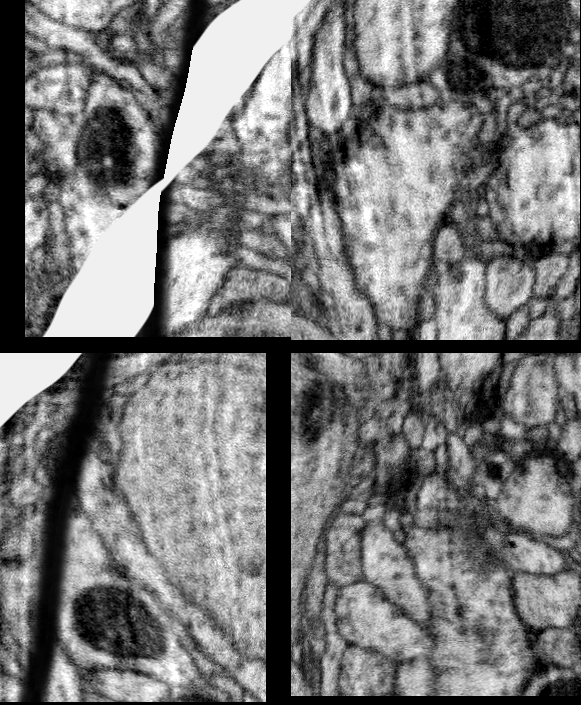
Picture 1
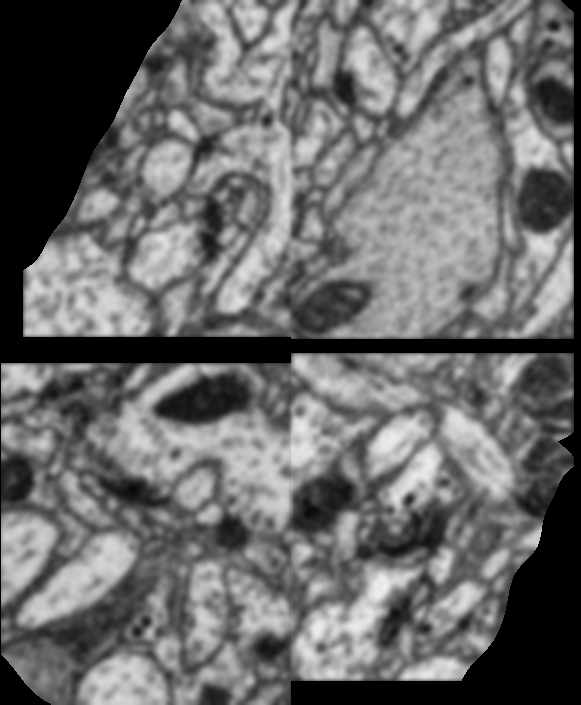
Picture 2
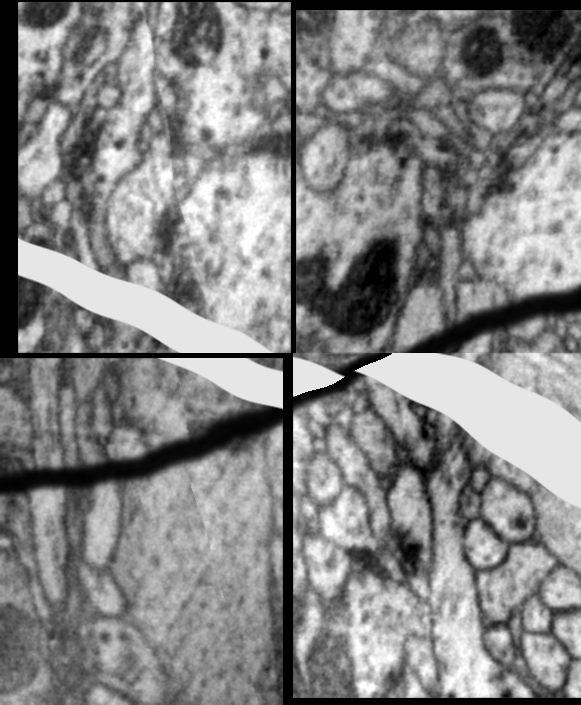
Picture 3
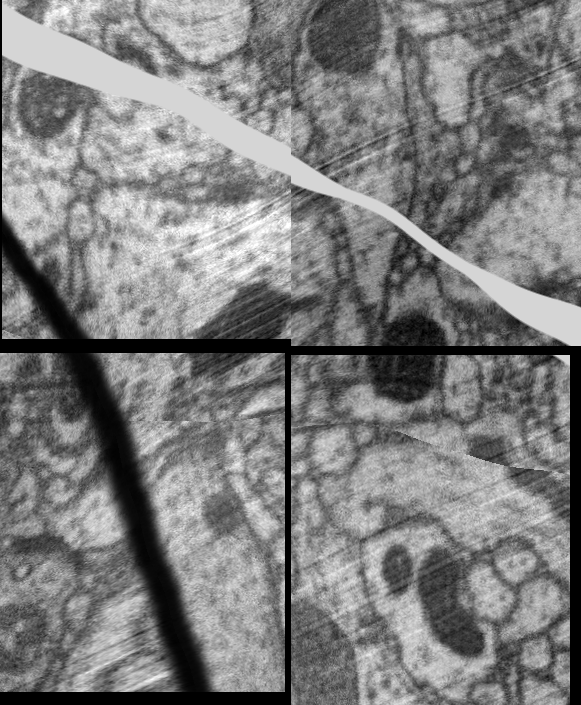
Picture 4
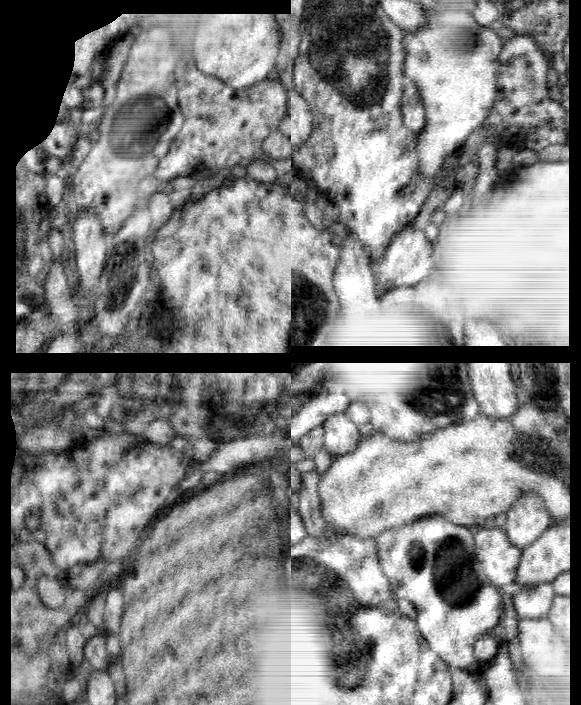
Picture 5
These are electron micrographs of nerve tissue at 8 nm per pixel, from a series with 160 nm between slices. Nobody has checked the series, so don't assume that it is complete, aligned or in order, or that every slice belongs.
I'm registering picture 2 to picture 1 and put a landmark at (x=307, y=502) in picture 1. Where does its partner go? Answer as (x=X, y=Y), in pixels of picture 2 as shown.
(x=344, y=215)

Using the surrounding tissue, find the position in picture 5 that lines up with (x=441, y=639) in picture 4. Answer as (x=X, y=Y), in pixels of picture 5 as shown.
(x=456, y=600)

